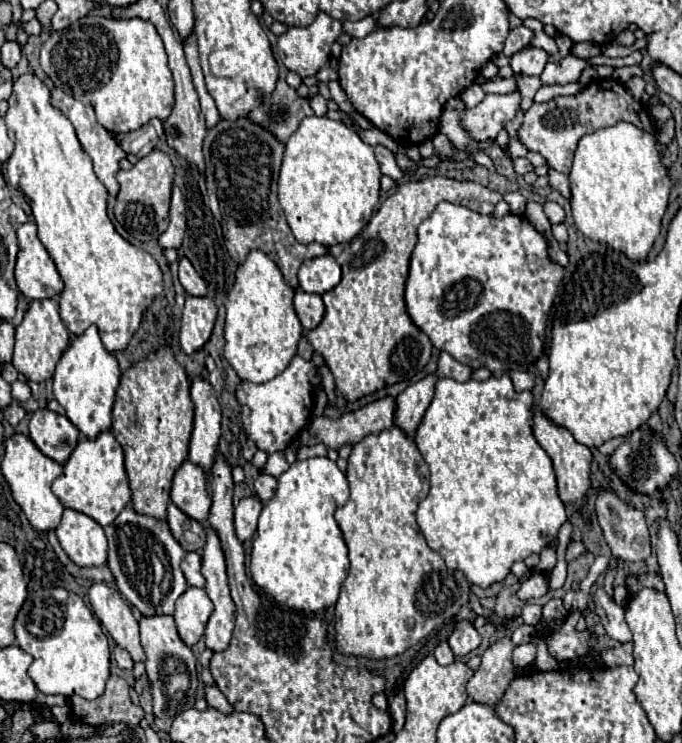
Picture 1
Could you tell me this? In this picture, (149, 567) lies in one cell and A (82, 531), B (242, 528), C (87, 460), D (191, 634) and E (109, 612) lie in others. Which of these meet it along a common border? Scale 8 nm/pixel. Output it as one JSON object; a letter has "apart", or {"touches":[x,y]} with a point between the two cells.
{"A":{"touches":[107,545]},"B":"apart","C":{"touches":[116,516]},"D":{"touches":[178,598]},"E":{"touches":[123,597]}}

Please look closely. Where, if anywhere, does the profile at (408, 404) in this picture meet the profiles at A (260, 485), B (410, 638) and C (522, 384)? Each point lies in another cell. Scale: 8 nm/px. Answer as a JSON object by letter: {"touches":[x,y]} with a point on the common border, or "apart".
{"A":"apart","B":{"touches":[403,430]},"C":"apart"}

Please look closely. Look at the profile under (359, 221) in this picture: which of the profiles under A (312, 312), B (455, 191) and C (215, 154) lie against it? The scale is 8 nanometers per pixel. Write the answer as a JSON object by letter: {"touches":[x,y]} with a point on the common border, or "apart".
{"A":"apart","B":{"touches":[369,220]},"C":{"touches":[283,209]}}

